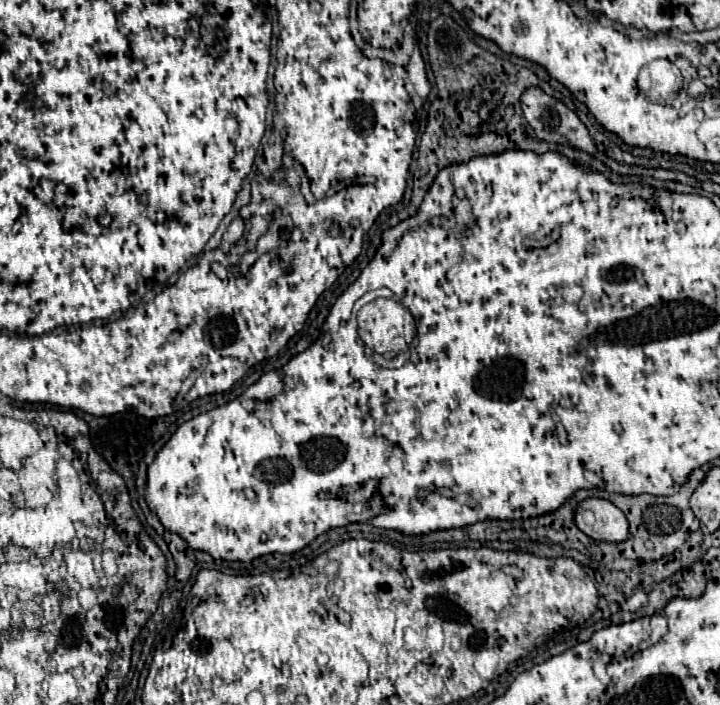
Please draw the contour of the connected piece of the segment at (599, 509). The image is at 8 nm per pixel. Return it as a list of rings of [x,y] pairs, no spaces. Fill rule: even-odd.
[[[590,497],[578,503],[574,511],[574,523],[580,531],[596,541],[620,543],[628,537],[628,521],[624,513],[614,503],[600,497]],[[584,511],[592,511],[594,523],[584,521]]]

